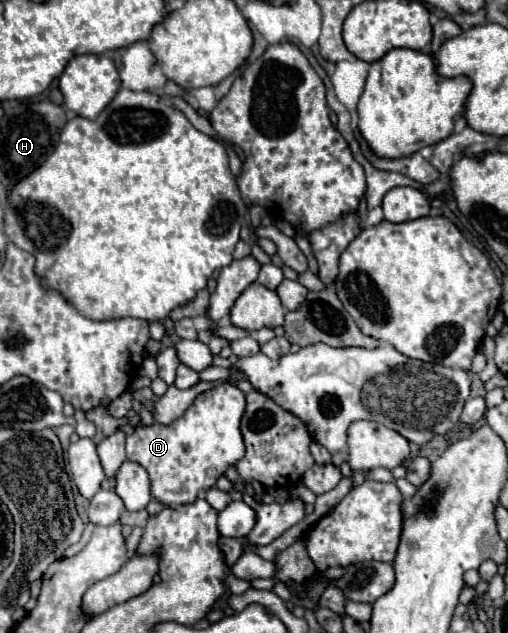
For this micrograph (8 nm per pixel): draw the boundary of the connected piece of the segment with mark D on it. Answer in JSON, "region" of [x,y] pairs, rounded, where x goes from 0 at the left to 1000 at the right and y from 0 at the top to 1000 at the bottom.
{"region":[[[435,605],[380,633],[380,640],[337,671],[274,671],[262,687],[250,687],[250,725],[281,735],[297,757],[297,779],[321,798],[344,801],[384,791],[396,776],[423,769],[447,738],[463,735],[482,719],[474,694],[474,656],[482,649],[482,621]]]}

